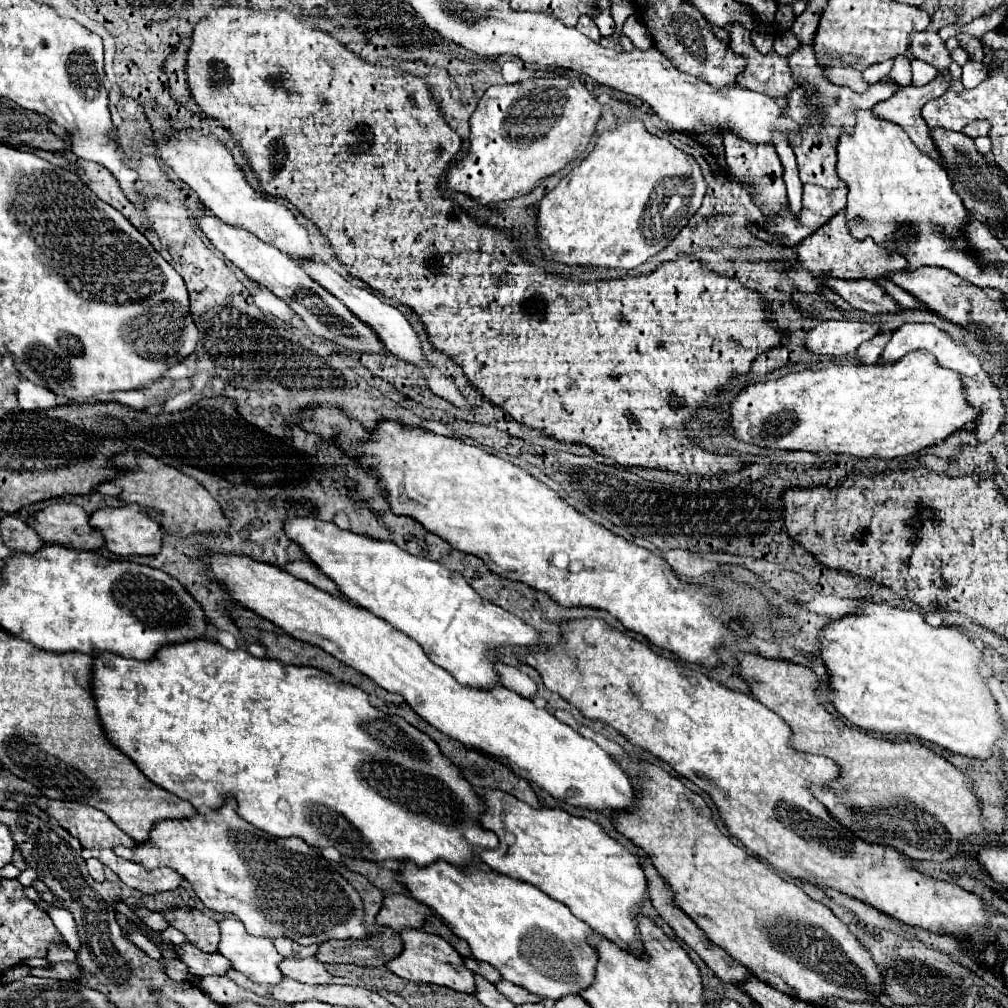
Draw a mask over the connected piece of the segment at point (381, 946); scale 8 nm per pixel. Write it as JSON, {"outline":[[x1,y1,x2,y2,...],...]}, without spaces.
{"outline":[[391,927,379,929,379,939,345,939,325,941,317,959,321,963,353,963,363,967,379,967,403,951,403,941]]}

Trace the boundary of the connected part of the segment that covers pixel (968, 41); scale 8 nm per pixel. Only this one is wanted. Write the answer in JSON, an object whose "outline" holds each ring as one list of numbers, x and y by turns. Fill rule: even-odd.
{"outline":[[959,35,959,39,967,45,967,51,969,51,969,57,973,61,983,61,983,53,981,53,981,41,975,39,975,37,967,37,967,35]]}

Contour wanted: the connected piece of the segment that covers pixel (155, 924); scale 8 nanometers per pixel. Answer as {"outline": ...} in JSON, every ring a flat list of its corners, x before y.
{"outline":[[133,907,133,913,151,929,151,931,163,931,163,929,167,929,169,925,167,925,167,921,163,921,163,917,161,917,161,913,155,913,155,911,149,911,149,909,145,909,145,907]]}

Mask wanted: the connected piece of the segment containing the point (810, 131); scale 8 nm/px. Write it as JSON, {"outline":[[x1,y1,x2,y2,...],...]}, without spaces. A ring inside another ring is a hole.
{"outline":[[799,45,791,55,789,55,789,67,795,79,795,89,787,95,787,107,783,115,791,117,797,125,797,143,789,143,793,147,793,153,797,155,797,165,799,165,799,177,803,183,813,183,821,185,827,189,837,189,839,187,839,177,837,177,837,143,843,133,851,133,855,127,855,111,859,109,873,109,875,103,889,99,899,91,899,85,895,81,879,81,871,85,871,89,863,95,847,89,833,85,823,71,817,67,815,53,811,45]]}

